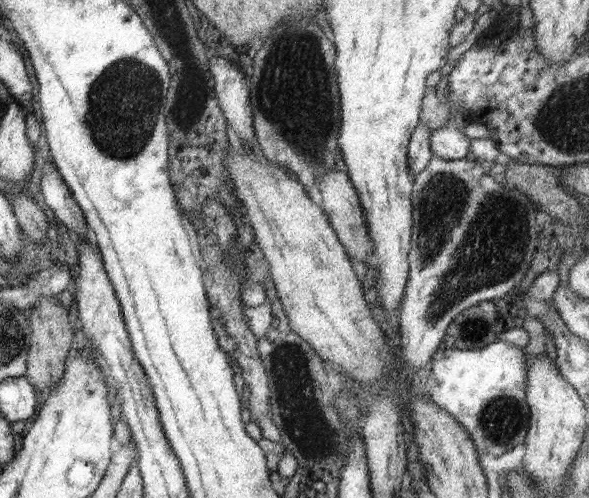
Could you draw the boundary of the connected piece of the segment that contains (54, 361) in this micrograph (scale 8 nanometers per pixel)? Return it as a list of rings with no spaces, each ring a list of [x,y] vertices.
[[[42,296],[27,314],[27,321],[34,331],[26,360],[25,377],[34,390],[50,393],[50,390],[54,390],[54,386],[64,378],[65,361],[73,349],[73,331],[68,322],[69,312],[61,305],[58,297]]]

